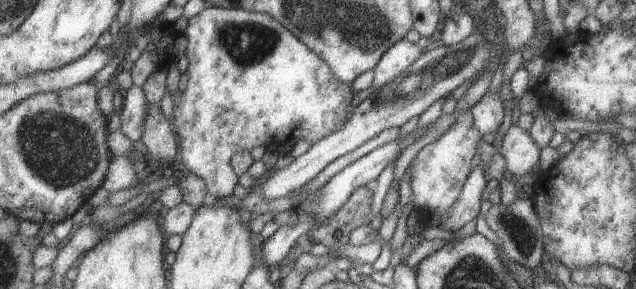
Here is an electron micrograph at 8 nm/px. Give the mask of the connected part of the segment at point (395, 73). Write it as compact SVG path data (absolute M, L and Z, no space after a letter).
M406 38L392 44L372 68L374 78L371 86L352 97L350 100L351 106L358 106L373 91L373 88L378 90L381 85L403 76L410 64L416 61L422 52L417 43L411 43Z

